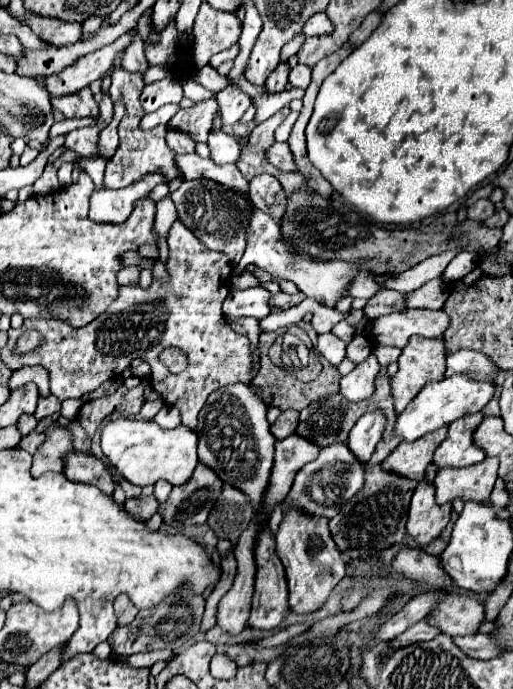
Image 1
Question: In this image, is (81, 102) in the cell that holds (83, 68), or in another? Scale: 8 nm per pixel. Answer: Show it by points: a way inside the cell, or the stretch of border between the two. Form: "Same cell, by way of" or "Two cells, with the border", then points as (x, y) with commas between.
Two cells, with the border (51, 97), (65, 97), (66, 95), (75, 95), (77, 92), (82, 91), (82, 89), (85, 89), (86, 87), (90, 86)

